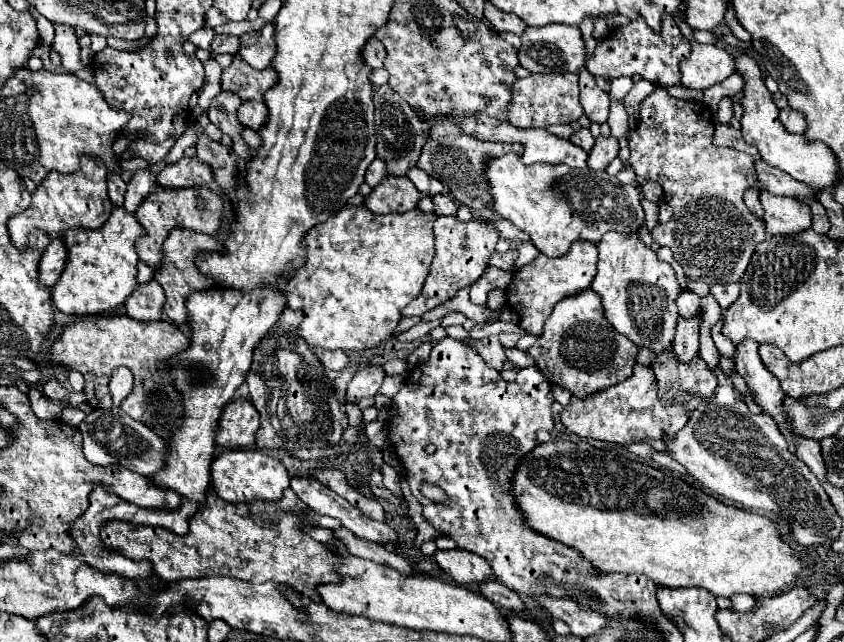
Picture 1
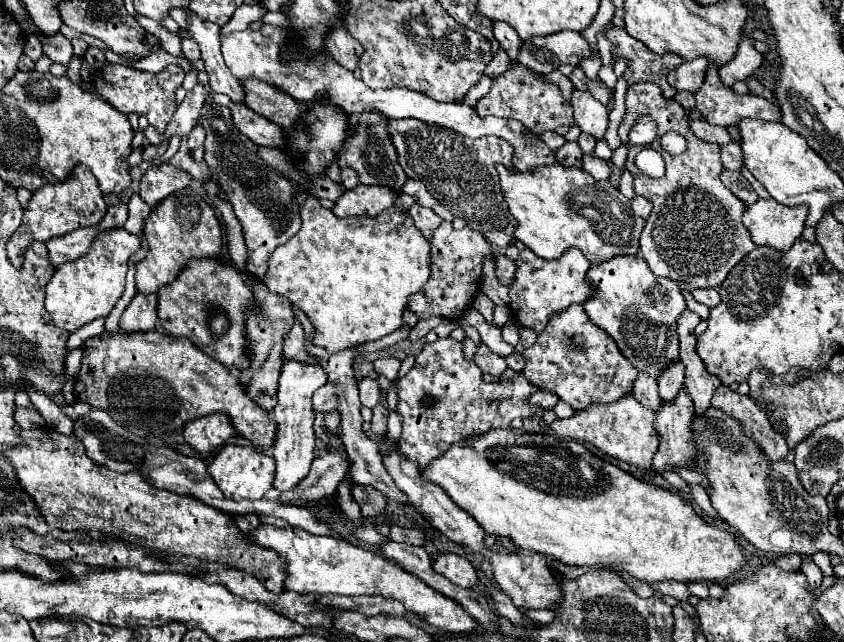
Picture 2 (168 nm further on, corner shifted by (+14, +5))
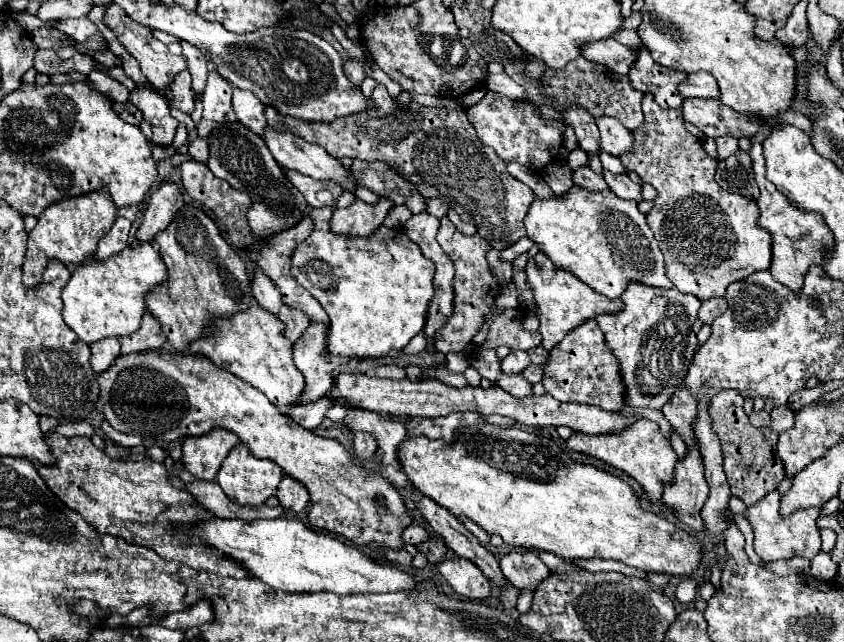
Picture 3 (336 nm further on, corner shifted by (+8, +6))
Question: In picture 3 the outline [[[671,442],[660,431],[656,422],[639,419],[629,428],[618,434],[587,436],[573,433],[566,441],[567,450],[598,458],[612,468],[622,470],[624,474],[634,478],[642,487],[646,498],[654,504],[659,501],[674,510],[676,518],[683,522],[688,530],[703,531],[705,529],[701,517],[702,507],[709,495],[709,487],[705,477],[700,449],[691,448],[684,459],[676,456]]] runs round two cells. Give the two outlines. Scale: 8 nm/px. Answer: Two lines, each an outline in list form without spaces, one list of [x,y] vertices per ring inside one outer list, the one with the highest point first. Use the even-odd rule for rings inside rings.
[[[639,419],[637,423],[632,423],[629,428],[618,434],[587,436],[573,433],[566,441],[567,450],[598,458],[608,466],[622,470],[624,474],[634,478],[649,502],[654,504],[663,498],[665,485],[674,480],[675,466],[679,458],[670,444],[671,442],[662,435],[659,425],[648,419]]]
[[[700,449],[687,450],[684,459],[675,466],[674,480],[665,485],[662,503],[674,510],[676,518],[688,530],[705,529],[701,517],[702,507],[709,495]]]

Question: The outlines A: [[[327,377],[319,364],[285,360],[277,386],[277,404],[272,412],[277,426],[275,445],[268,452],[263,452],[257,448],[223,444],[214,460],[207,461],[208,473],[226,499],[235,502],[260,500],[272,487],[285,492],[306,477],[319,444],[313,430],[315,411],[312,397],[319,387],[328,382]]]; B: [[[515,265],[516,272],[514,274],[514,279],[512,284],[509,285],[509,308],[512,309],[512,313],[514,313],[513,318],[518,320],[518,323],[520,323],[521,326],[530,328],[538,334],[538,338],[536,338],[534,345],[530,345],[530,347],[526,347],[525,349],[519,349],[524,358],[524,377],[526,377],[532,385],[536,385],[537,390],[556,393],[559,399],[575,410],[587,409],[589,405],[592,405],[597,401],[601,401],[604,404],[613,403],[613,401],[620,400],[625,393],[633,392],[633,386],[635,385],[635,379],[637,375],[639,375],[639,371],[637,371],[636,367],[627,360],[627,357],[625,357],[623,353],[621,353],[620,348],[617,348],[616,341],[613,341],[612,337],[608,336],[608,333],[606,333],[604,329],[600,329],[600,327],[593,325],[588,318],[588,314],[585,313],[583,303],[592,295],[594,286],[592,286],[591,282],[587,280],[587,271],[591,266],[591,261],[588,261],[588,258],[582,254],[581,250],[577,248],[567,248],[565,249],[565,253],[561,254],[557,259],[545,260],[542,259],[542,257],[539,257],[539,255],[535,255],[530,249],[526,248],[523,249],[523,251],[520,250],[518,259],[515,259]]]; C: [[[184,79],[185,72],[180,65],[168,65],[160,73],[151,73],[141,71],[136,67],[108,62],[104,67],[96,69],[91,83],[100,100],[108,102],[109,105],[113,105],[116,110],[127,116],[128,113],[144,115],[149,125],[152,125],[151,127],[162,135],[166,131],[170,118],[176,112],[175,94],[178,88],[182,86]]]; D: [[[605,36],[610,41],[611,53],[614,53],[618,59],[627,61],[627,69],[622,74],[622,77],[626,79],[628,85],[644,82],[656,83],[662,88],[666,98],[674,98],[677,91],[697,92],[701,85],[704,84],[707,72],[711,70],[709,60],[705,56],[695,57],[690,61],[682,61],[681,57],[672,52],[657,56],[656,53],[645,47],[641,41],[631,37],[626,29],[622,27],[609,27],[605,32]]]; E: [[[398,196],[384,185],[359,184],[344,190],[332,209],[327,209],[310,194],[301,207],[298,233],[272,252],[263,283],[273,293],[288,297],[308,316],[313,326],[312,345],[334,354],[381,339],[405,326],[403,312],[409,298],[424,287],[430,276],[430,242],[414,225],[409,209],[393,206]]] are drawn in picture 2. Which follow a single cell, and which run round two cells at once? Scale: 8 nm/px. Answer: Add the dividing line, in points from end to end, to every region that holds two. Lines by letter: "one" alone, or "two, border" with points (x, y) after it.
A: two, border (268, 452), (274, 462), (273, 486)
B: two, border (582, 304), (572, 303), (562, 311), (556, 312), (547, 321), (539, 334)
C: one
D: two, border (682, 61), (666, 76), (667, 82), (677, 90)
E: two, border (392, 206), (375, 216), (350, 215), (342, 217), (330, 210)

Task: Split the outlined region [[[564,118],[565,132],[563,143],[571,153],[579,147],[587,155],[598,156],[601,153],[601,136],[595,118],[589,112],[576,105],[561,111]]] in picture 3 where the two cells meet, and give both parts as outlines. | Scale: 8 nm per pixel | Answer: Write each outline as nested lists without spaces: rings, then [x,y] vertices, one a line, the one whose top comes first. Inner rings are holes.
[[[576,105],[561,111],[564,122],[576,132],[578,147],[582,148],[587,155],[598,156],[601,153],[601,136],[597,128],[595,118],[589,112]]]
[[[564,122],[565,125],[565,132],[563,135],[563,143],[562,145],[565,146],[567,151],[571,153],[575,148],[578,147],[578,140],[576,136],[576,132],[574,132],[574,129],[570,126],[570,124]]]

